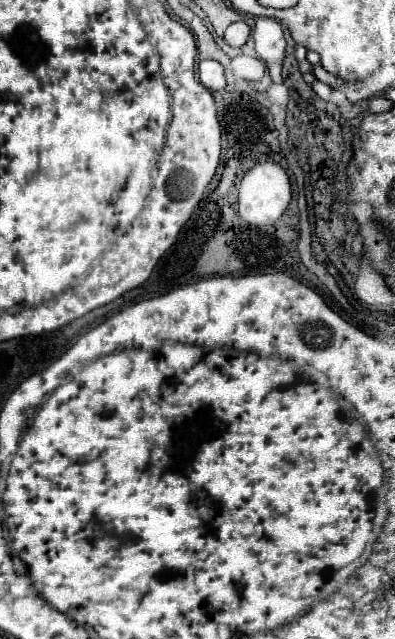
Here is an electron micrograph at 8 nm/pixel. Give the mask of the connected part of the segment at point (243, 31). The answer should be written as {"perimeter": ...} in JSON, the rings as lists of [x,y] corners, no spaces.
{"perimeter":[[[244,21],[232,23],[224,33],[224,41],[232,47],[242,47],[248,41],[248,37],[250,37],[250,27]]]}

